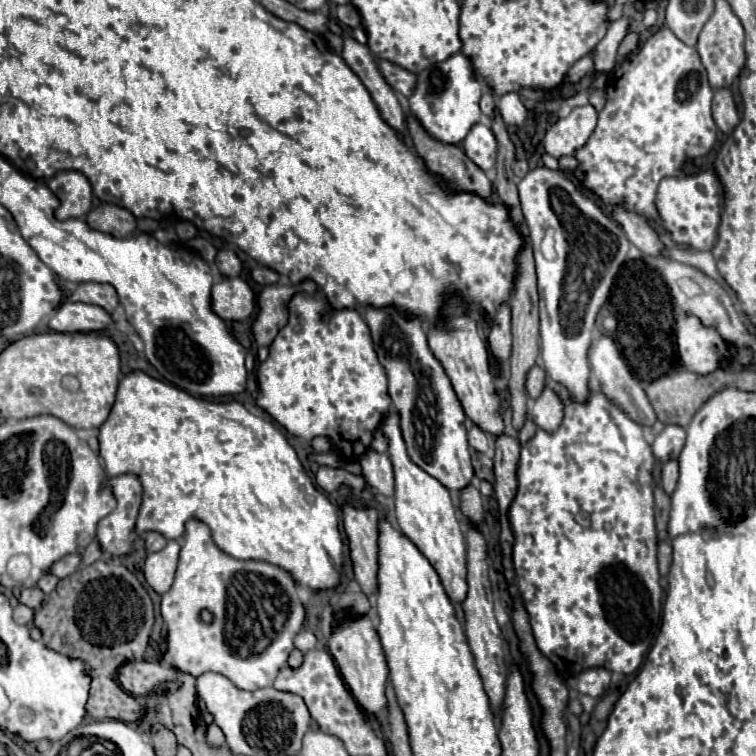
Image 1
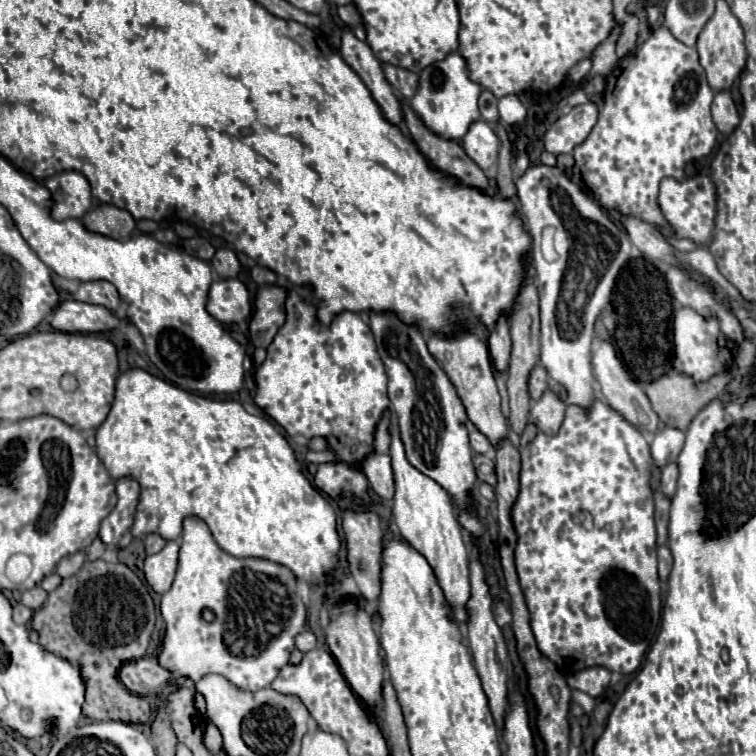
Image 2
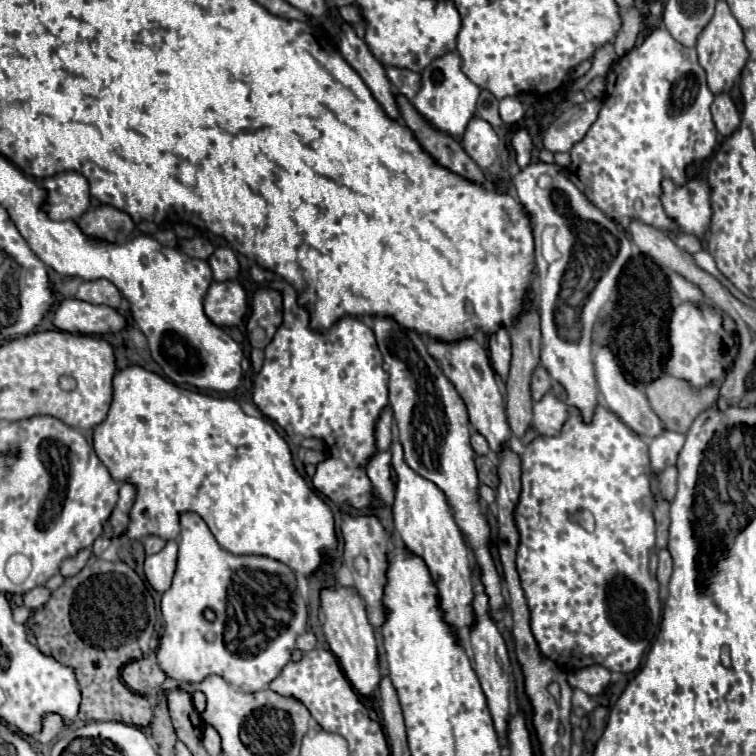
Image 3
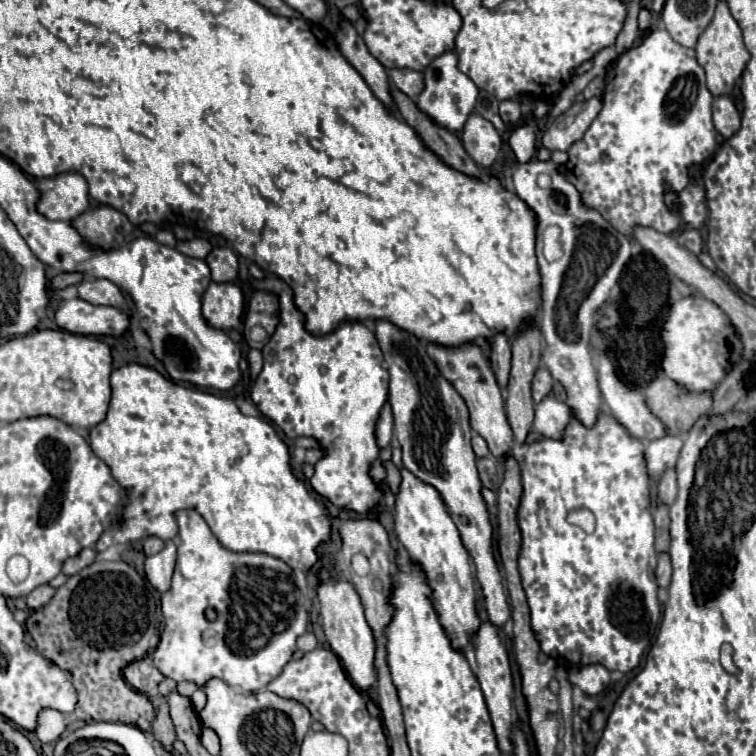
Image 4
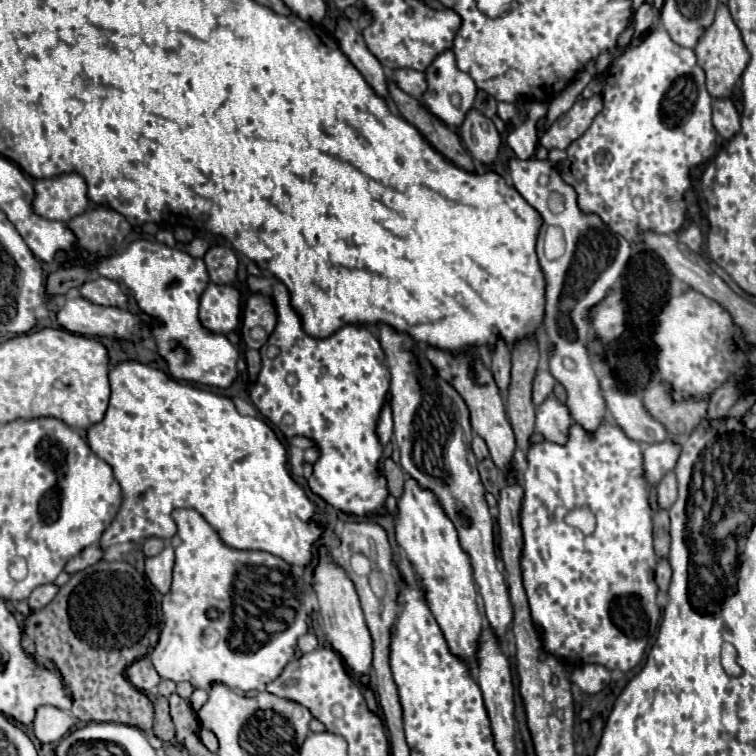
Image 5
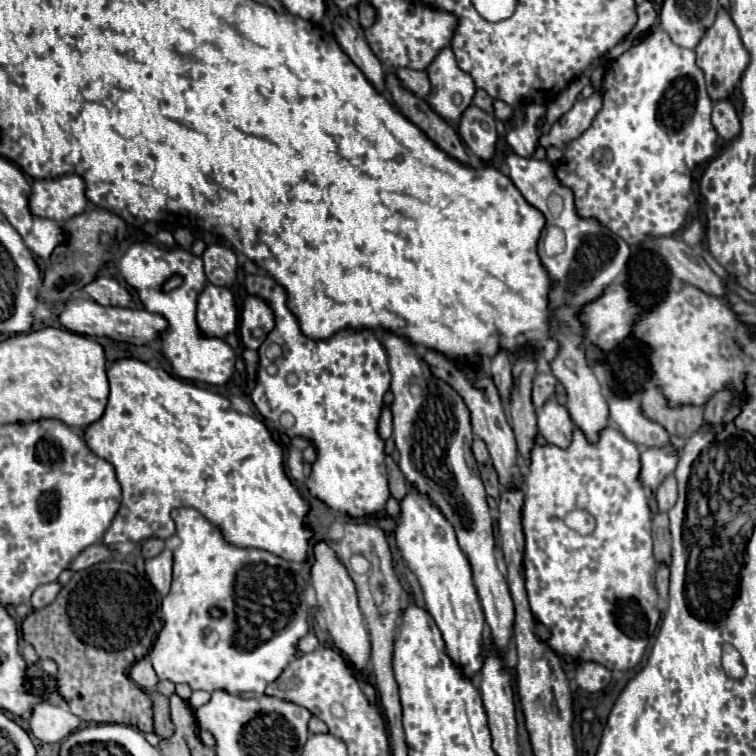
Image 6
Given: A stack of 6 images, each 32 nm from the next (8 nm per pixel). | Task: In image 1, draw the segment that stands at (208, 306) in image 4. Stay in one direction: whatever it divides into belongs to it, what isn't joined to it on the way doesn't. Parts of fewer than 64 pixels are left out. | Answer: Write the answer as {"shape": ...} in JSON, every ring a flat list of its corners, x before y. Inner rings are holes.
{"shape":[[224,278,212,288,212,310,226,322,244,322,256,312,252,286,242,278]]}

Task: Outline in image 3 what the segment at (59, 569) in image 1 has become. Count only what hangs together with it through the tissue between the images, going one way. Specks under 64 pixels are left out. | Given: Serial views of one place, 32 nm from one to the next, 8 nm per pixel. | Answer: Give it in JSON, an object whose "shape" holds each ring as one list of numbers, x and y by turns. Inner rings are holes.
{"shape":[[80,550,76,556,70,556,70,558,62,560,62,564,60,564,60,574,62,574,64,578,74,576,76,572,80,572,80,570,84,568,84,564,88,562,88,558,90,558,90,550]]}

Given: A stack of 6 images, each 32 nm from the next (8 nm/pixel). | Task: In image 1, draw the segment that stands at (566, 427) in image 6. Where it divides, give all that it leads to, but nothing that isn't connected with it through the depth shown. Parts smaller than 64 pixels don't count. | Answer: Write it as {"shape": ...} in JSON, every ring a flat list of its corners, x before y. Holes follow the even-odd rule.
{"shape":[[546,384,542,394,532,402,532,408,528,410,528,416,538,424,538,428,546,432,554,432,562,422,562,408,564,404,554,394,554,390]]}

